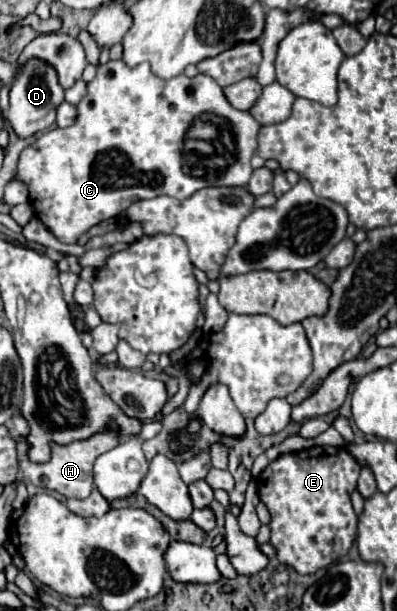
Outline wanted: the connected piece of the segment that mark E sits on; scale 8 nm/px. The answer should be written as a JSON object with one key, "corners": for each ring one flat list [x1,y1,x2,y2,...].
{"corners":[[312,447,296,453,280,455,274,463,270,463,258,477,258,495,260,501,268,507,270,513,270,545,276,549,276,557,282,565,294,569,300,575,316,573,322,567,338,561,348,553,356,539,356,523,358,517,350,503,350,493,356,489,356,481,360,475,360,463,348,453,344,447]]}

